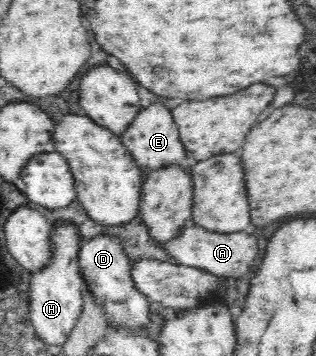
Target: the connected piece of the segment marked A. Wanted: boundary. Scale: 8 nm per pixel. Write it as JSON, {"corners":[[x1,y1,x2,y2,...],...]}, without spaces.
{"corners":[[192,218,187,219,181,233,177,237,173,237,171,241,163,244,163,248,167,250,167,254,174,263,197,267,216,276,222,275,227,279,245,277,249,273,257,253,259,253,257,237,249,235,249,231,215,233,197,225]]}

